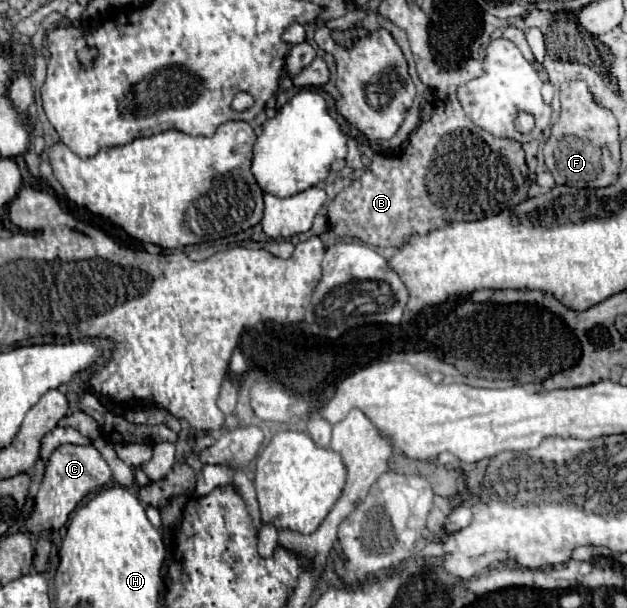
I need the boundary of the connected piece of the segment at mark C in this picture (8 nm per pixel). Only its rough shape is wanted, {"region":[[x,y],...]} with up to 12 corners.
{"region":[[59,446],[27,520],[64,527],[113,472],[95,446]]}

